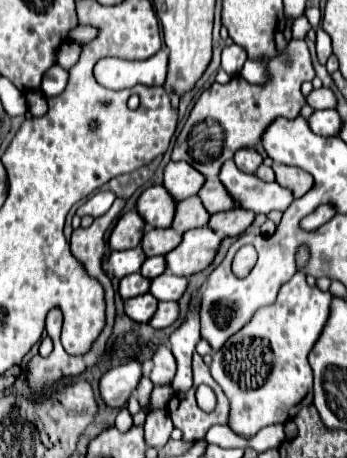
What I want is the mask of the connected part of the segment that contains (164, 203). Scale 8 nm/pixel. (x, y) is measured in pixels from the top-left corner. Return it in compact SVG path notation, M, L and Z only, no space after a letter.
M150 186L138 198L138 212L152 228L170 228L174 220L174 204L164 186Z

